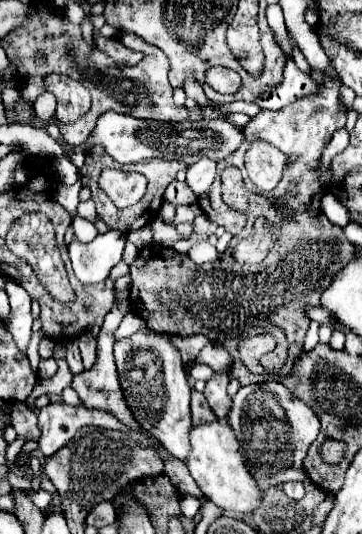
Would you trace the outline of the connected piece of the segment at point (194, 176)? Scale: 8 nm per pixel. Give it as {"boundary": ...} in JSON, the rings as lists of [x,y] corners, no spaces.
{"boundary":[[[202,157],[198,163],[188,167],[186,183],[196,195],[202,195],[204,191],[210,189],[214,177],[216,177],[216,161],[210,161],[208,157]]]}

